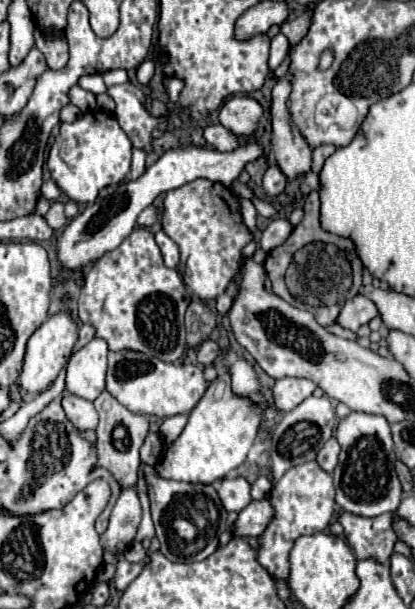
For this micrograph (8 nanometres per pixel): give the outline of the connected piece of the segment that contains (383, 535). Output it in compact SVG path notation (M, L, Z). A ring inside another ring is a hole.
M343 512L339 516L339 524L345 528L345 538L357 558L375 558L383 564L389 562L397 542L395 530L391 526L391 514L359 518L355 514Z

